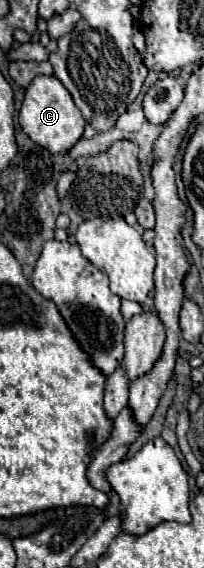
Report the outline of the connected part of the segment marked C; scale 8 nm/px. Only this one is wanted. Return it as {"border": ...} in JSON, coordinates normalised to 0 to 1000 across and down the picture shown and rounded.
{"border":[[[211,130],[172,134],[123,158],[123,173],[93,194],[93,218],[172,254],[240,261],[240,268],[328,268],[407,239],[417,225],[417,211],[387,190],[358,183],[338,158],[270,134]]]}

